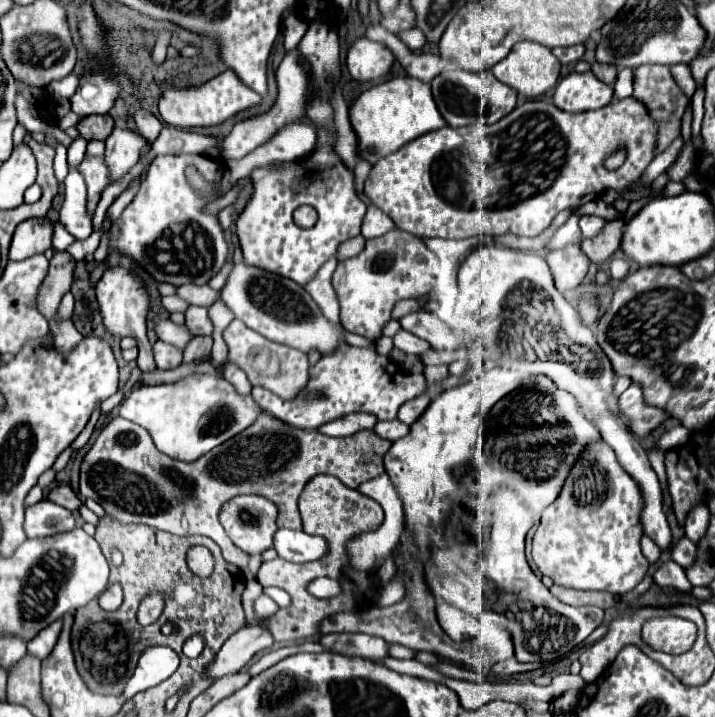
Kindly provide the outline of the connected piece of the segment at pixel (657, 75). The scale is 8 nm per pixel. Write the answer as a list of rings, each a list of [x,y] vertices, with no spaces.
[[[647,64],[635,68],[635,80],[633,80],[633,98],[637,98],[641,104],[645,104],[649,116],[657,124],[657,152],[663,152],[675,138],[681,136],[681,118],[691,104],[691,98],[677,86],[673,80],[673,74],[669,66],[661,64]]]

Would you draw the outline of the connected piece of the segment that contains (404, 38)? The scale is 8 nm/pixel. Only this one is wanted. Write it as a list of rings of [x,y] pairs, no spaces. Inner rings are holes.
[[[411,28],[411,30],[403,30],[403,34],[399,32],[397,38],[409,48],[409,50],[419,50],[425,46],[425,38],[423,38],[423,32],[417,30],[417,28]]]

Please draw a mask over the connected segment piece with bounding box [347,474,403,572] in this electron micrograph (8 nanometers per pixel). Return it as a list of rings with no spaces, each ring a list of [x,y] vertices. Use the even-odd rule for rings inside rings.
[[[387,474],[379,476],[379,478],[373,478],[369,482],[363,482],[359,488],[357,488],[361,494],[373,498],[375,502],[381,504],[383,512],[385,512],[385,518],[383,518],[383,524],[371,532],[363,532],[363,534],[357,534],[353,536],[349,542],[347,542],[347,558],[349,558],[349,564],[355,568],[355,570],[361,570],[361,572],[371,572],[371,570],[377,570],[383,566],[383,562],[387,560],[387,556],[391,554],[391,550],[397,546],[399,542],[399,536],[403,532],[403,504],[399,502],[399,494],[395,494],[395,486],[391,486],[391,480]]]

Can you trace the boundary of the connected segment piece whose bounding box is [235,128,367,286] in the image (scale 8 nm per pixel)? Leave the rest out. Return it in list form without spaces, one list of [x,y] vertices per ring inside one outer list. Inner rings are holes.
[[[317,128],[317,146],[313,148],[311,154],[307,154],[295,162],[275,162],[275,168],[269,168],[269,166],[255,168],[251,172],[251,180],[253,180],[253,194],[251,194],[249,202],[245,204],[243,212],[235,220],[235,234],[239,238],[243,260],[247,266],[269,270],[273,274],[285,276],[285,278],[305,286],[329,258],[335,258],[337,246],[343,240],[357,236],[361,230],[361,222],[363,222],[367,206],[355,194],[353,172],[343,162],[343,158],[337,154],[335,140],[325,128]],[[301,204],[313,206],[319,214],[317,224],[309,230],[299,228],[293,222],[293,210],[299,208]]]

